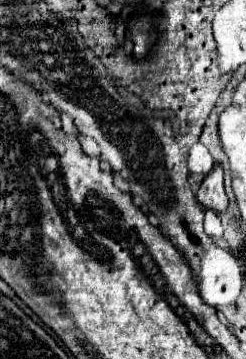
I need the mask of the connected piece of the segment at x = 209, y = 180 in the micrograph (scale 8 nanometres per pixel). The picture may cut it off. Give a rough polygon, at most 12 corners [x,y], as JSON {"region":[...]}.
{"region":[[218,163],[200,183],[202,207],[224,211],[224,171]]}

